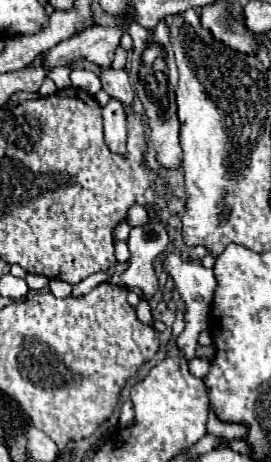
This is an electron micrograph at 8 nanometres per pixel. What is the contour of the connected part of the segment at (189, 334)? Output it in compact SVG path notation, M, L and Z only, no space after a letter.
M168 254L166 258L166 272L174 278L176 288L180 290L182 302L184 302L184 320L186 320L186 328L184 332L178 336L178 346L186 352L186 358L194 358L196 356L196 346L198 346L198 334L202 330L208 328L208 318L210 318L210 308L212 308L212 298L214 292L218 288L218 280L214 276L214 270L204 268L202 264L194 264L194 262L186 262L180 258L180 254Z

